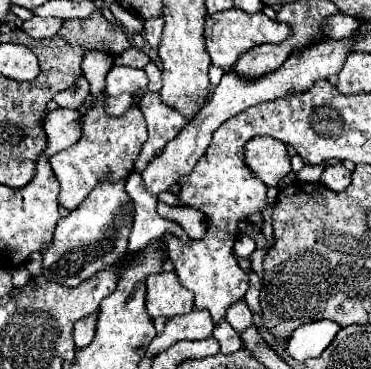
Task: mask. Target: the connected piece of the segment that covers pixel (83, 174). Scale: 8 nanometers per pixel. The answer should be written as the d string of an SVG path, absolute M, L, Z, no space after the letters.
M99 96L95 106L83 116L81 140L69 150L63 150L51 158L51 168L61 184L59 204L67 210L75 210L87 198L87 194L97 186L99 180L127 178L133 170L133 164L141 152L143 142L147 140L145 118L137 108L137 104L133 104L125 116L111 118L103 112L103 98L105 96Z

